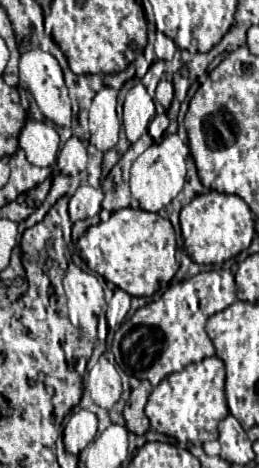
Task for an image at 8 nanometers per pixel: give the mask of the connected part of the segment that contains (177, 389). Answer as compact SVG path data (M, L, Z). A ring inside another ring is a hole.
M206 357L200 363L188 365L180 373L168 375L156 385L146 403L146 415L152 429L170 435L180 443L202 445L218 437L218 423L228 415L224 395L224 363L218 357Z

